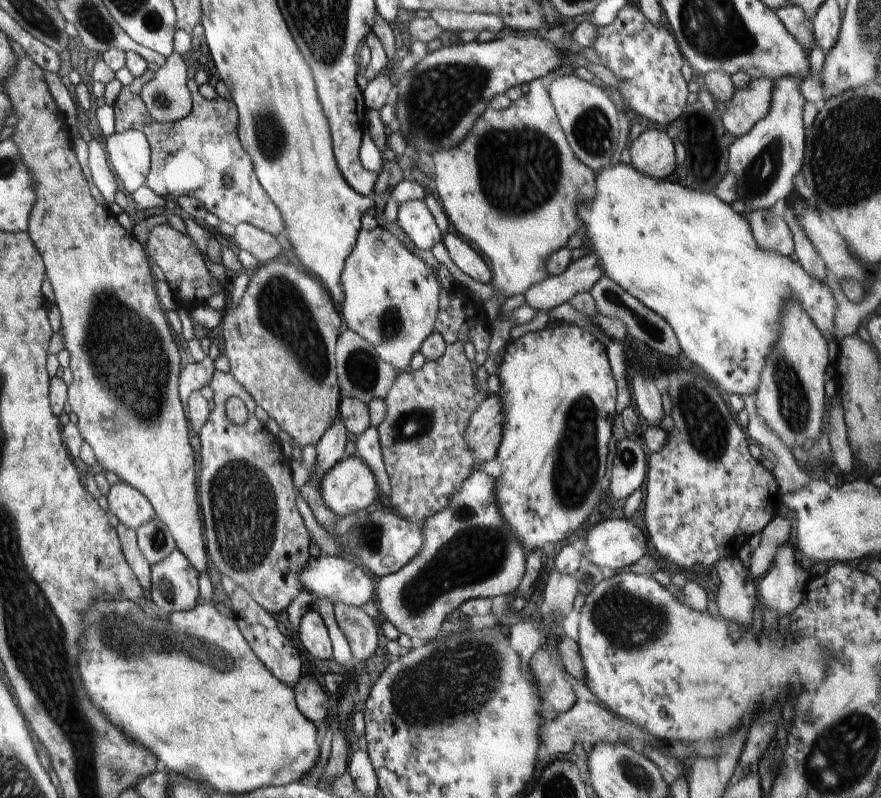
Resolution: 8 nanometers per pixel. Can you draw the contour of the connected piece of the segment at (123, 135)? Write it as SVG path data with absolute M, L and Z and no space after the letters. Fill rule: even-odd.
M115 131L106 137L106 152L117 180L130 194L145 185L151 169L151 148L143 132Z

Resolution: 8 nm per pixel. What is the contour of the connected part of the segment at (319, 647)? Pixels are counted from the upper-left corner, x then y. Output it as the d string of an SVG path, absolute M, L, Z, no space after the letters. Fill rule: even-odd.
M317 610L308 611L299 624L297 640L314 659L329 661L333 658L333 646L328 629Z

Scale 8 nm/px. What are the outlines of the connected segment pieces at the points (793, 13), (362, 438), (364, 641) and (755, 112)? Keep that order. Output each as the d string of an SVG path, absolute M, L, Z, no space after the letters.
M786 5L774 11L785 29L799 42L806 53L816 47L815 38L805 12L796 5Z
M368 427L368 430L357 438L355 444L356 455L358 455L365 462L366 466L372 470L373 475L376 477L380 494L382 494L384 499L388 498L391 495L391 488L389 476L386 474L383 461L377 427Z
M334 603L336 622L348 640L352 654L357 660L366 660L376 652L379 623L366 614L362 607Z
M769 78L751 79L750 84L745 89L735 90L734 96L725 104L726 112L721 113L721 121L730 134L735 137L744 136L768 114L773 84L774 81Z

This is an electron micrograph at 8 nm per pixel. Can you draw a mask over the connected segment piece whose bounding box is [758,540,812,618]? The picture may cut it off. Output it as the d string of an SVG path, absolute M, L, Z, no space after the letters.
M791 540L780 545L774 553L773 565L758 584L760 599L765 610L776 610L778 618L800 604L806 583L812 576L799 563Z

